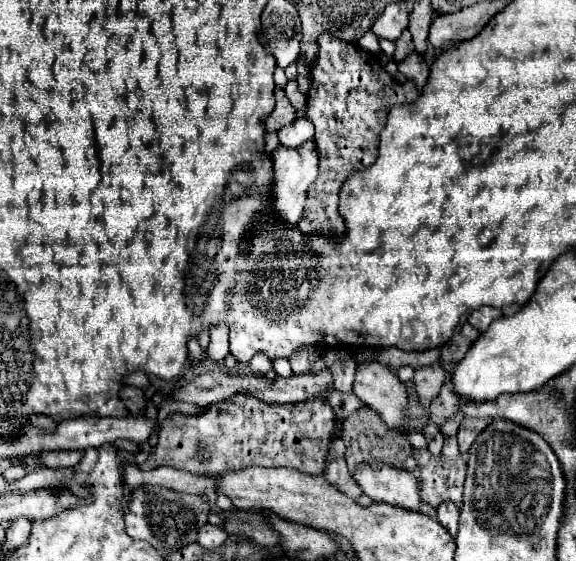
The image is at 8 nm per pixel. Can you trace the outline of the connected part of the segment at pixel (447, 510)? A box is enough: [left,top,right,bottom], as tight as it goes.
[436,501,460,537]

